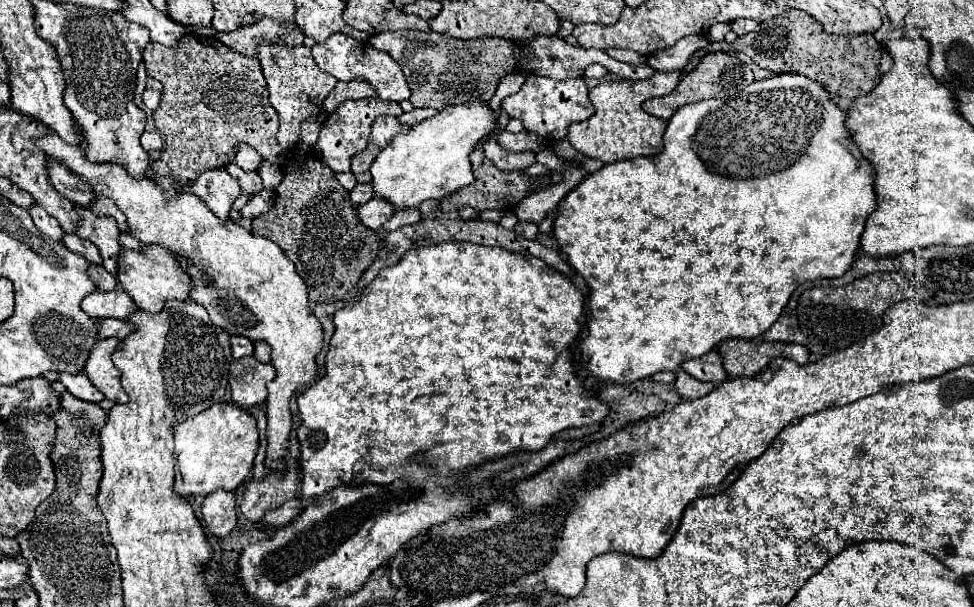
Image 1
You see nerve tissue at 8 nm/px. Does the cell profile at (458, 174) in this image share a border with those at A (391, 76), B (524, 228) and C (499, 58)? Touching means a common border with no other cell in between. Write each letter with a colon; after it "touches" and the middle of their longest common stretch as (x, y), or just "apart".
A: apart
B: apart
C: touches (463, 103)

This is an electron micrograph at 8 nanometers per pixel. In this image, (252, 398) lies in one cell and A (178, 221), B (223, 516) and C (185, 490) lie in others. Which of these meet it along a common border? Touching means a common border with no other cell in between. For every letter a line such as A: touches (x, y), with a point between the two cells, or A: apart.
A: touches (270, 381)
B: apart
C: touches (239, 405)

